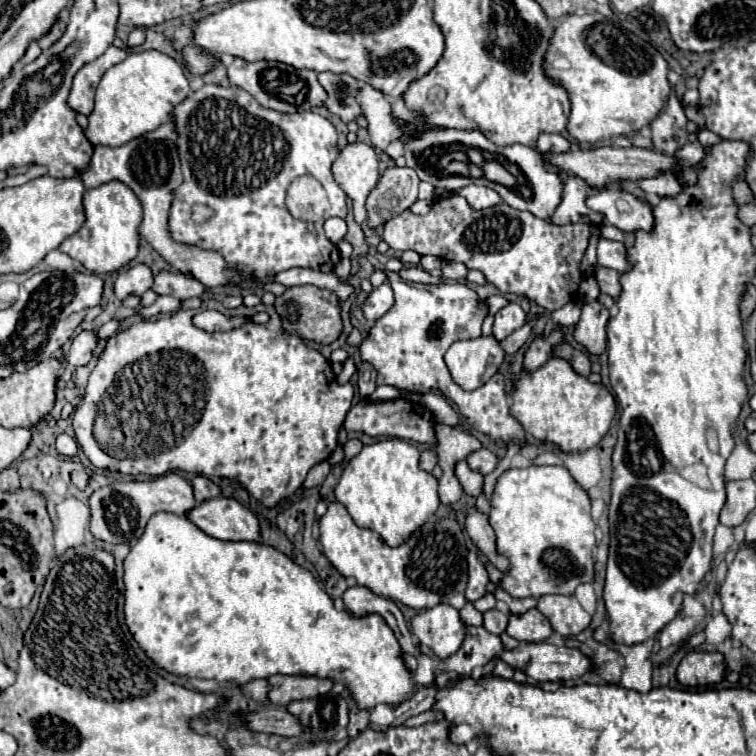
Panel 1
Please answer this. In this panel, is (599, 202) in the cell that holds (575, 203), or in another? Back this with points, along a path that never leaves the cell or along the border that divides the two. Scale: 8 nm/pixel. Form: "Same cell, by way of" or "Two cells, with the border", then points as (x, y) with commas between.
Two cells, with the border (598, 188), (596, 193), (587, 197), (586, 204), (591, 211), (603, 215), (605, 224)

